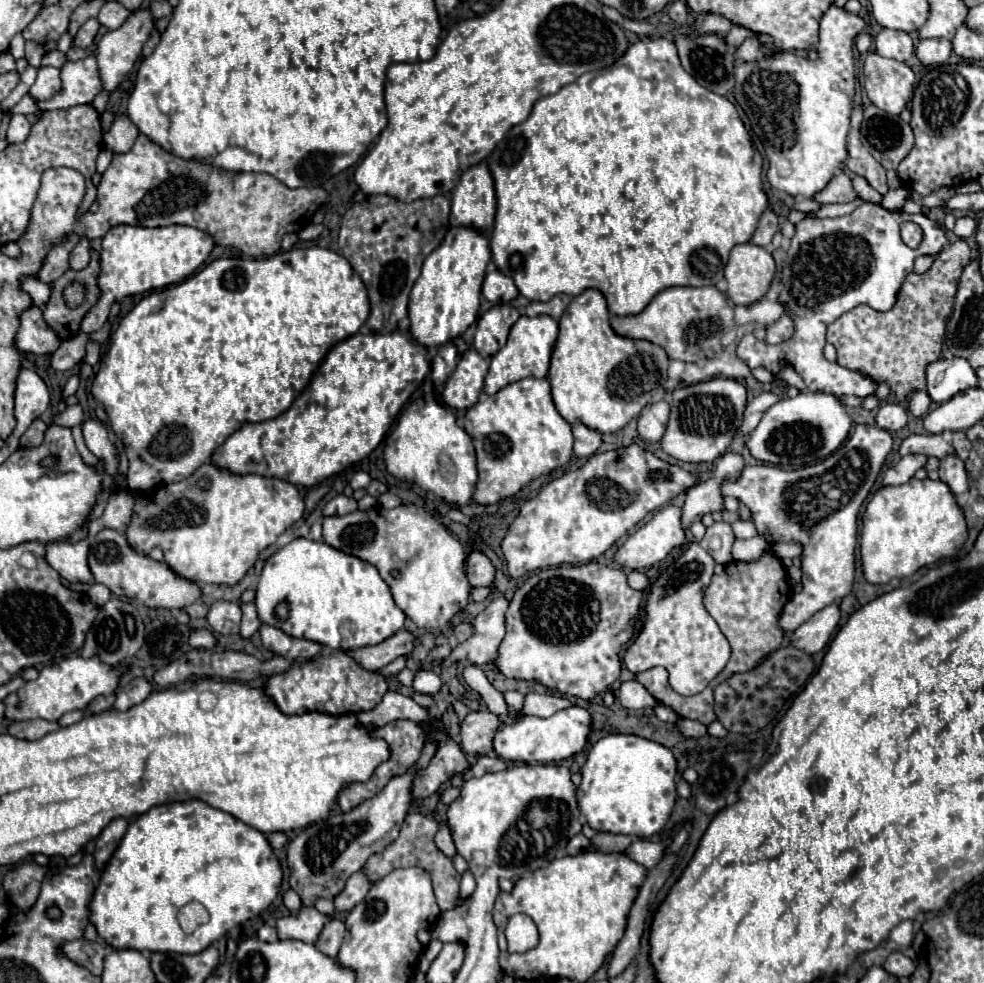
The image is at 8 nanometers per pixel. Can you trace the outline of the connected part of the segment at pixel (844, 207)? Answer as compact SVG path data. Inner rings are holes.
M856 198L848 204L828 204L828 206L822 206L818 212L814 212L818 218L828 218L828 216L844 216L844 214L850 214L856 206L860 206L864 200L862 198Z

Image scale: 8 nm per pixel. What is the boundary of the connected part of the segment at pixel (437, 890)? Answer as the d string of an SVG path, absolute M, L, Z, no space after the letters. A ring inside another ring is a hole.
M410 812L400 828L400 836L390 844L386 846L382 852L378 854L372 854L362 872L368 876L368 880L374 884L376 880L380 880L382 876L386 876L388 872L392 872L394 868L408 868L408 866L418 866L422 870L426 870L432 878L432 886L434 886L434 894L436 894L436 900L438 900L438 906L442 912L446 910L452 910L454 908L454 900L458 896L458 886L460 886L460 874L454 870L452 866L452 860L446 858L442 852L438 852L438 848L434 846L434 832L436 832L436 826L438 822L420 814L420 812Z

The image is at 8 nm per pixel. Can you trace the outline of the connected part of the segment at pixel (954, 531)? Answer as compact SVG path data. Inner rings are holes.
M912 478L900 486L884 486L866 504L862 516L862 570L868 582L886 584L892 578L912 576L924 566L958 554L966 540L964 512L942 480Z

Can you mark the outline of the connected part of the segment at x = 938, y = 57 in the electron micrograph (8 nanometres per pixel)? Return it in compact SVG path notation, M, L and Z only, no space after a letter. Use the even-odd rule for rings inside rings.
M926 38L918 42L916 56L926 66L940 66L952 54L952 42L946 38Z

